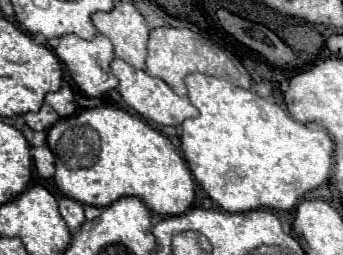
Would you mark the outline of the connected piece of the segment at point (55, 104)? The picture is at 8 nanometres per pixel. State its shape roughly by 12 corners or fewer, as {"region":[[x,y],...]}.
{"region":[[68,85],[48,93],[48,103],[60,117],[77,111]]}

